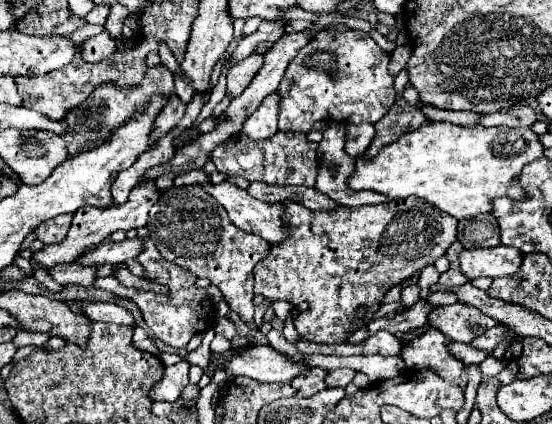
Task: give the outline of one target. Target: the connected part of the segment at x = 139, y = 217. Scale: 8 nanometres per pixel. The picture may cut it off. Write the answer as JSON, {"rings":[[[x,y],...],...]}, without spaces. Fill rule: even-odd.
{"rings":[[[146,182],[142,186],[132,188],[128,200],[124,204],[120,204],[120,206],[108,206],[108,208],[86,206],[86,208],[80,208],[74,214],[74,220],[72,220],[72,226],[68,230],[68,236],[62,242],[58,242],[58,244],[50,244],[50,246],[44,246],[40,252],[34,252],[32,258],[44,270],[54,268],[56,264],[74,262],[90,246],[98,246],[100,242],[104,242],[112,232],[116,232],[116,230],[132,230],[132,228],[146,226],[146,222],[148,222],[148,210],[150,210],[150,206],[154,206],[158,202],[158,198],[160,198],[160,192],[156,190],[154,182]]]}

